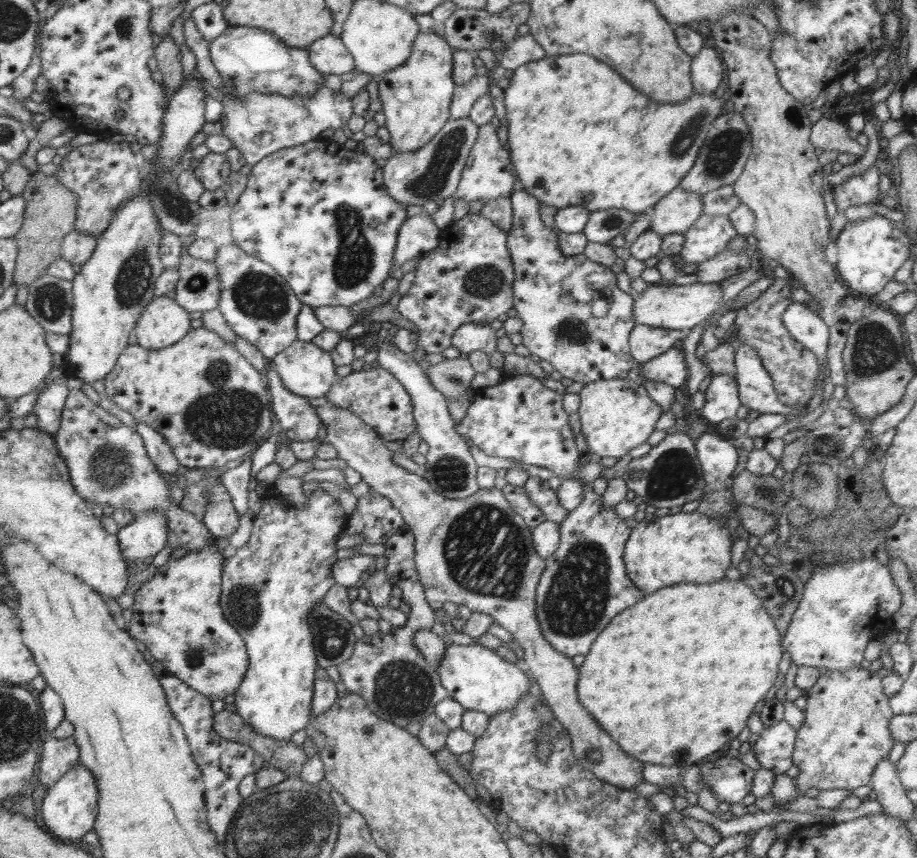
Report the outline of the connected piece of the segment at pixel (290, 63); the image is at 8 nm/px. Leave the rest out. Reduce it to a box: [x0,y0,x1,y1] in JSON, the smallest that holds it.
[210,26,324,98]

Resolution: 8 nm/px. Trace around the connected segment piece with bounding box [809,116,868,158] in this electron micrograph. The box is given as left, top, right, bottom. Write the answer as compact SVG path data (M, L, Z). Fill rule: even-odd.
M821 117L812 124L810 139L816 148L824 151L835 151L841 154L852 154L861 158L868 148L861 146L857 140L848 135L848 126L842 121Z

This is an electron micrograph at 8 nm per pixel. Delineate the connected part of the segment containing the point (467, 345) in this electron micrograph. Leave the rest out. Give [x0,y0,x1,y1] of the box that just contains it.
[451,323,497,355]

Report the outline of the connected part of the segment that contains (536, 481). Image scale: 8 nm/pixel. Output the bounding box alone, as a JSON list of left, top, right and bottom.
[523,476,569,523]

